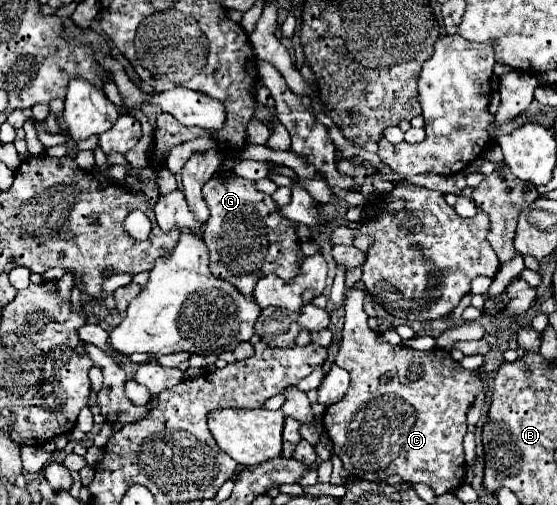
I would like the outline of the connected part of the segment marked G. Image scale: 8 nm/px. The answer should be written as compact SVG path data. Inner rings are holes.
M228 157L220 173L226 173L228 177L212 177L204 185L204 199L210 207L210 219L204 223L202 237L210 249L210 271L212 275L230 281L234 287L238 287L244 295L252 295L252 287L262 275L274 273L274 275L284 275L284 279L294 279L300 273L300 263L304 261L304 253L300 251L300 243L296 237L296 223L280 215L280 207L272 201L270 195L264 195L256 189L254 181L246 181L234 173L234 165L238 163L238 157Z

